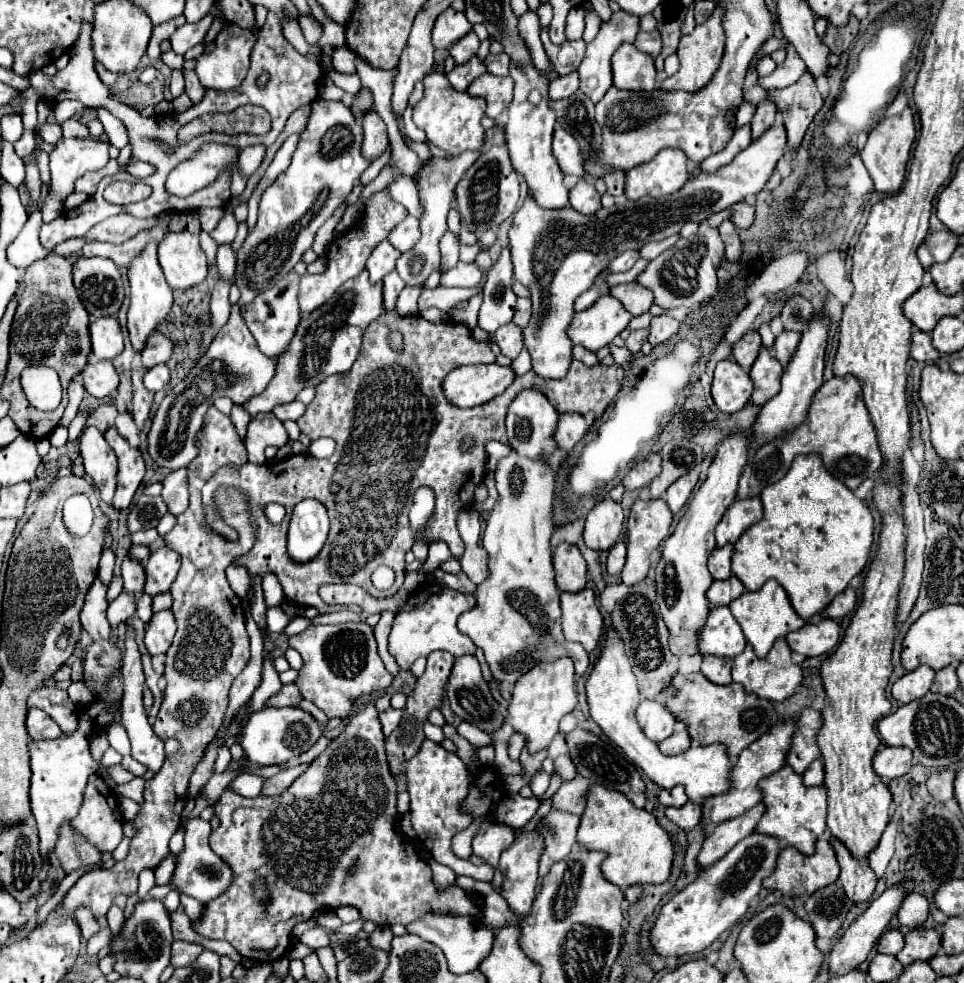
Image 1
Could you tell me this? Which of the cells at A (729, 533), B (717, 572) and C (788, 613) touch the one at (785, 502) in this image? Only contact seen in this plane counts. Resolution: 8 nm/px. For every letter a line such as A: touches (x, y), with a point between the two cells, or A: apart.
A: touches (754, 522)
B: touches (730, 560)
C: touches (785, 592)

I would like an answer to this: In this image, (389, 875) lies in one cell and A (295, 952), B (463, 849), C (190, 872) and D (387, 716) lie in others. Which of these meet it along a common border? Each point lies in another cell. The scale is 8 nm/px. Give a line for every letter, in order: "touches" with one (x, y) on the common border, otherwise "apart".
A: touches (288, 948)
B: apart
C: touches (225, 862)
D: touches (381, 724)

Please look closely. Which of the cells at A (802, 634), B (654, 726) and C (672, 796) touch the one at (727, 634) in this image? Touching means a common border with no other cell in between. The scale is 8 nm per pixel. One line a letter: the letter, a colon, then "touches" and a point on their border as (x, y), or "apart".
A: apart
B: apart
C: apart

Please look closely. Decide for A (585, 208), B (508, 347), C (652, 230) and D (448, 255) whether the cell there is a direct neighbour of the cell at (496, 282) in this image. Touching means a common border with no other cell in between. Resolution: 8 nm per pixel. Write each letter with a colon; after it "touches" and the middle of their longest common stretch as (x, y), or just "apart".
A: apart
B: touches (501, 327)
C: touches (512, 263)
D: apart

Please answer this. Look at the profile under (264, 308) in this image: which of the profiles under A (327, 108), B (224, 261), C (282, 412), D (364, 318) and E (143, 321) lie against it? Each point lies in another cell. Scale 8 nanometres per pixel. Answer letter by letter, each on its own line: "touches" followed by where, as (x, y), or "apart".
A: touches (267, 289)
B: apart
C: apart
D: touches (291, 339)
E: apart

